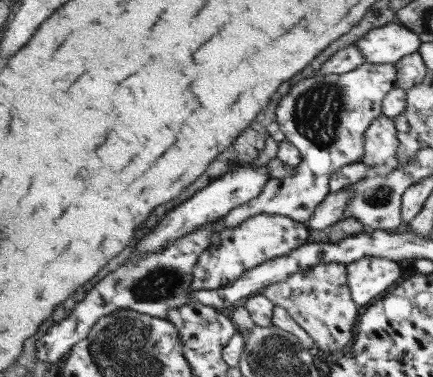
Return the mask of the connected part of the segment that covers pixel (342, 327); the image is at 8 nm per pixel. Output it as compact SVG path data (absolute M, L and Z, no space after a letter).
M320 263L286 280L271 284L260 294L266 295L275 305L290 312L292 318L308 331L316 345L326 352L336 352L348 346L357 336L357 327L363 308L356 304L348 285L348 264Z

